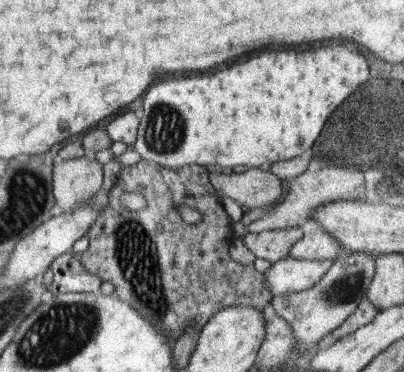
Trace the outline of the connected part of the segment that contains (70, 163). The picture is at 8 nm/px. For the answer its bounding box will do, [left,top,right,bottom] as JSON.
[53,154,103,213]

